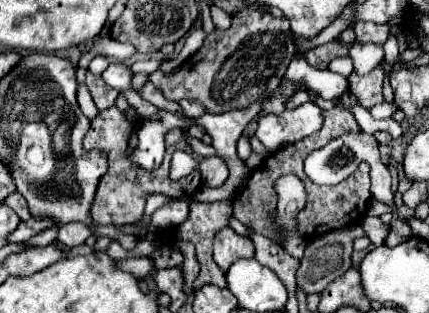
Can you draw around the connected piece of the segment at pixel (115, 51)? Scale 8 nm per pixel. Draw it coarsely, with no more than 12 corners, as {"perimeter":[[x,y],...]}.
{"perimeter":[[108,35],[98,36],[77,67],[88,69],[90,61],[105,56],[123,62],[135,47]]}

